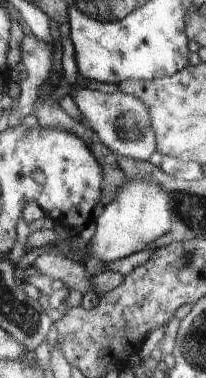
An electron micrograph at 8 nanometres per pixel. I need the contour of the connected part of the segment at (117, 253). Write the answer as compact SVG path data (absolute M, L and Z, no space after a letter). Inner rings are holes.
M129 181L120 188L117 197L104 206L103 212L99 217L94 219L95 234L88 246L88 254L91 257L100 260L104 264L115 262L116 260L125 258L129 254L141 251L153 240L167 234L172 226L171 222L171 208L169 206L169 196L161 185L150 181Z

